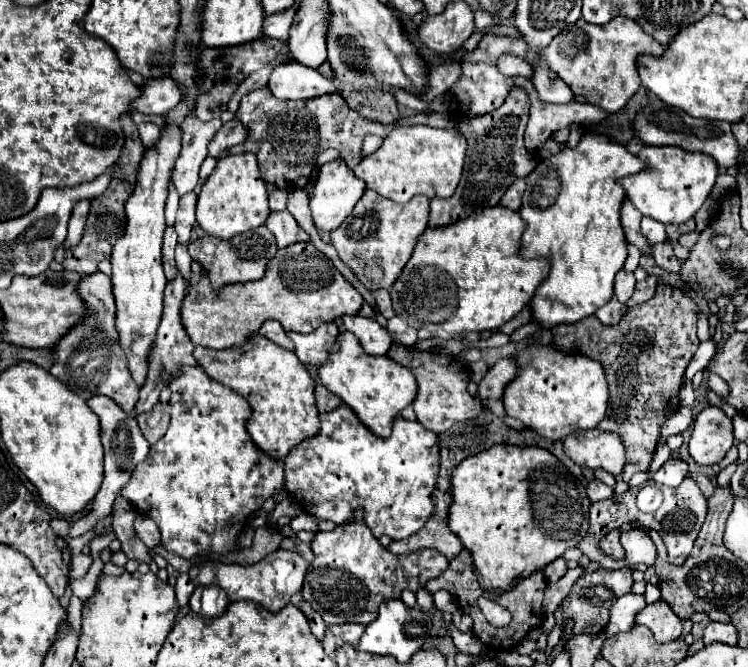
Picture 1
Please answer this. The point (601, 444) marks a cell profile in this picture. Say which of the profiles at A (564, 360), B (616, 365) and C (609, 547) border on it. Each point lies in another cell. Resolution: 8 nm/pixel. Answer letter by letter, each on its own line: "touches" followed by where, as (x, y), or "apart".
A: touches (578, 433)
B: touches (622, 444)
C: apart

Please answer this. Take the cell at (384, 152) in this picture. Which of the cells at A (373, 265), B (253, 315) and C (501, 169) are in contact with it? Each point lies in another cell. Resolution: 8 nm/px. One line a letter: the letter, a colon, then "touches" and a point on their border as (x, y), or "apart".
A: touches (393, 200)
B: apart
C: touches (462, 165)

